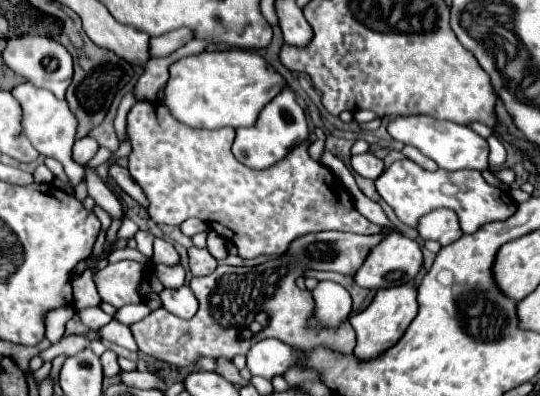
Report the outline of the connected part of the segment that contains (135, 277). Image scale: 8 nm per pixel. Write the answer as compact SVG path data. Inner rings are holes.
M122 260L118 264L108 264L106 268L94 274L98 294L104 302L110 302L114 308L126 304L140 304L142 294L140 286L146 282L148 266L132 260Z

